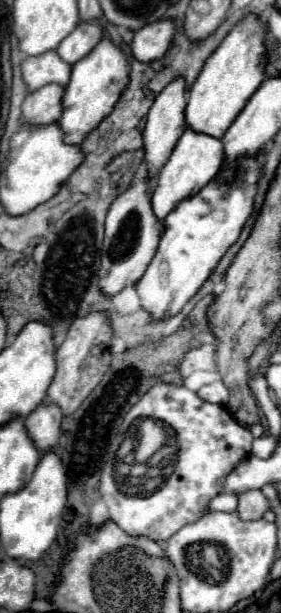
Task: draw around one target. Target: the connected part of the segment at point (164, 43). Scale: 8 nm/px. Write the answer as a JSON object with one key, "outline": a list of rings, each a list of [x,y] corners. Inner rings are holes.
{"outline":[[[156,21],[150,25],[144,25],[140,31],[134,33],[134,39],[130,43],[134,59],[142,63],[150,63],[156,59],[162,59],[164,53],[170,47],[170,41],[174,37],[174,21]]]}

